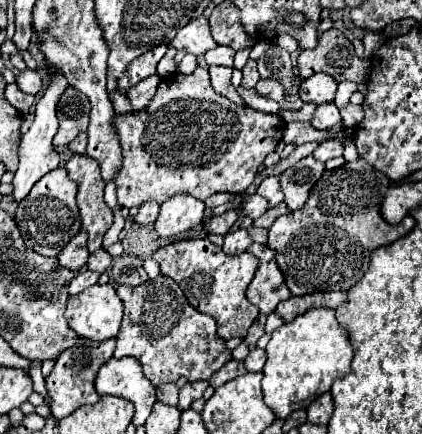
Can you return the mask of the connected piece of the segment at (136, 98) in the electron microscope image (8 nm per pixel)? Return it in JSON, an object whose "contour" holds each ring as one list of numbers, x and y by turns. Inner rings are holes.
{"contour":[[152,75,152,77,146,77,144,81,136,83,134,87,130,87,130,91,126,91,126,97,130,99,132,107,138,111,138,109,144,109,144,105,150,101,150,97,156,93,156,87,160,83,160,77,158,75]]}

